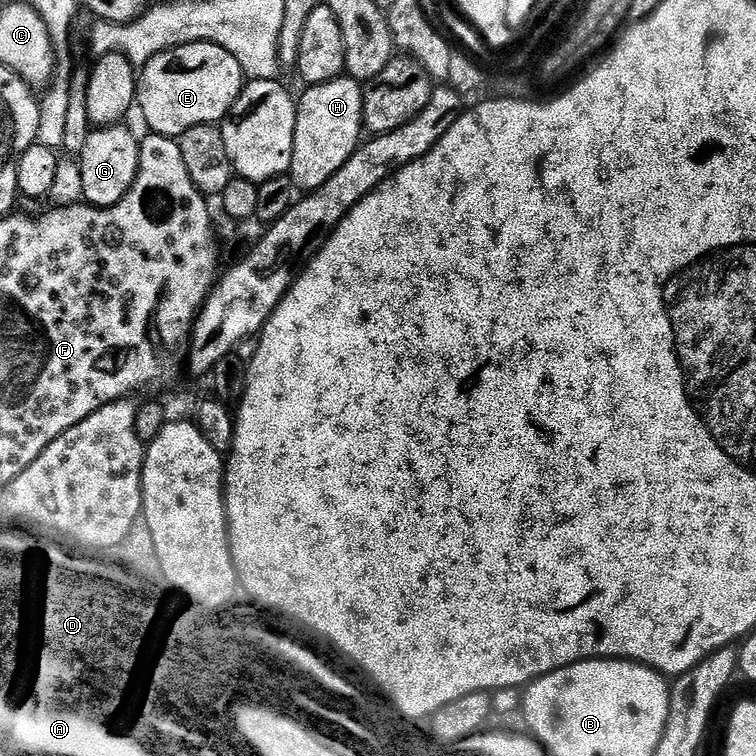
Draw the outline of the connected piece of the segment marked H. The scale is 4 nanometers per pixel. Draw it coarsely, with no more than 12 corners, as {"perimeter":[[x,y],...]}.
{"perimeter":[[345,74],[303,89],[290,175],[321,188],[362,143],[364,90]]}

